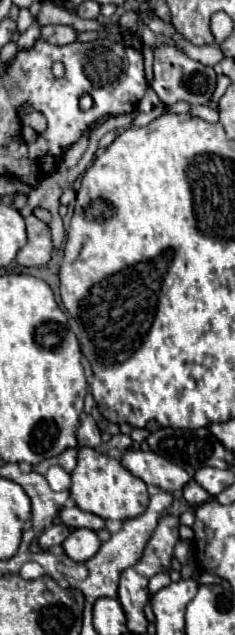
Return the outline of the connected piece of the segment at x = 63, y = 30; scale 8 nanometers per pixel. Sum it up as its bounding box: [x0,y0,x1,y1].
[40,26,76,46]

